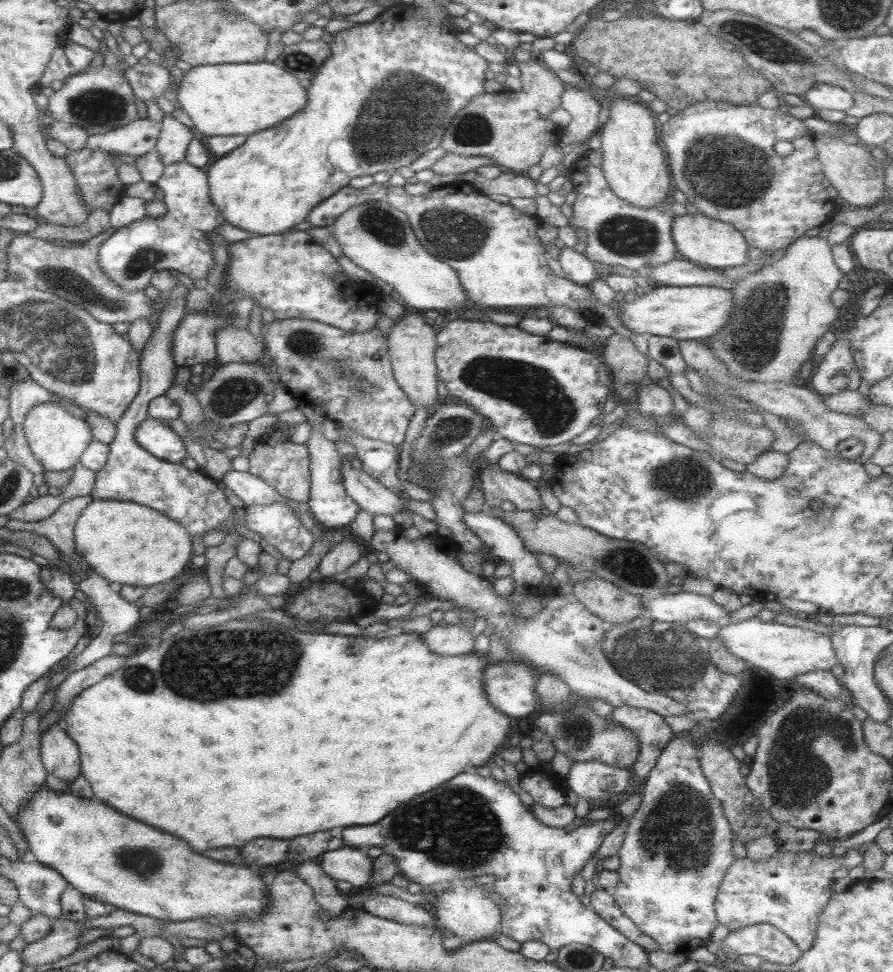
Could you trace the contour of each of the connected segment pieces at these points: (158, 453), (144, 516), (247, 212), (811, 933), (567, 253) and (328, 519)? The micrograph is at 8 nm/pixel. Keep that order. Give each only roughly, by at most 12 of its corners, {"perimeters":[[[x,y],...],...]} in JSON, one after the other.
{"perimeters":[[[147,418],[135,440],[165,462],[181,463],[186,447],[165,421]],[[92,499],[75,552],[118,586],[167,582],[191,538],[139,503]],[[412,5],[325,39],[305,106],[205,167],[281,234],[438,146],[488,62]],[[788,853],[733,860],[713,903],[729,931],[767,923],[811,948],[833,872],[862,865]],[[555,251],[565,279],[587,285],[598,277],[582,253]],[[300,405],[313,427],[306,502],[323,530],[347,528],[360,508],[347,496],[344,458],[318,432],[327,416]]]}

